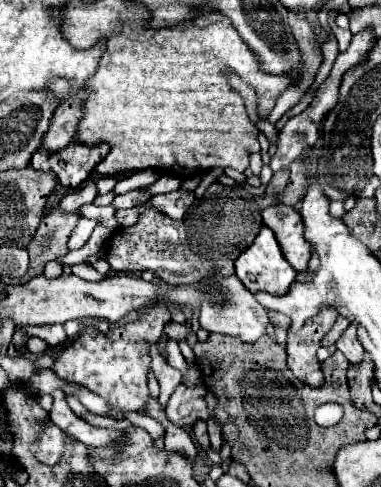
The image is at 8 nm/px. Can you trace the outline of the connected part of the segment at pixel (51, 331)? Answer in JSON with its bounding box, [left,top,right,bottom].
[17,324,67,346]

